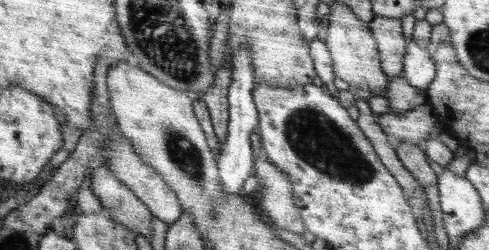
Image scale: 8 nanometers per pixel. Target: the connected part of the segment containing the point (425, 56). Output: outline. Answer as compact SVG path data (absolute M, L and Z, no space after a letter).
M412 39L405 49L402 77L412 87L426 90L434 81L436 72L437 69L429 51L420 47Z

